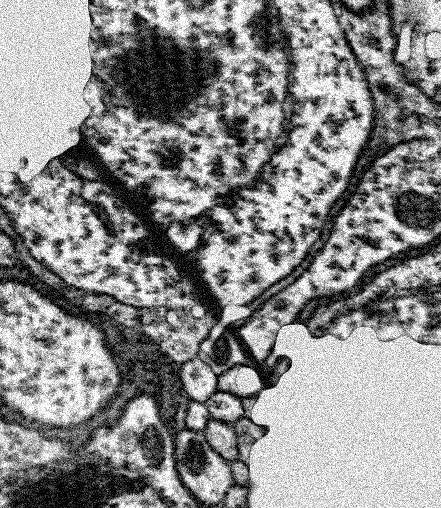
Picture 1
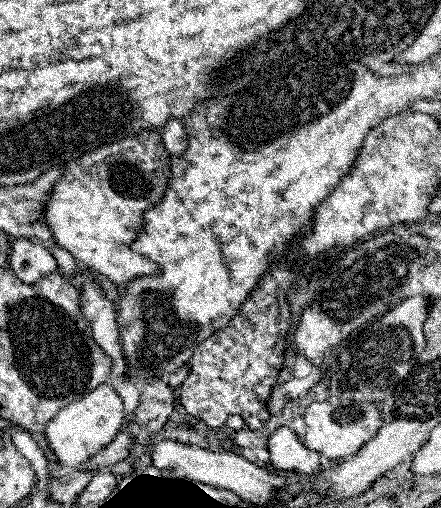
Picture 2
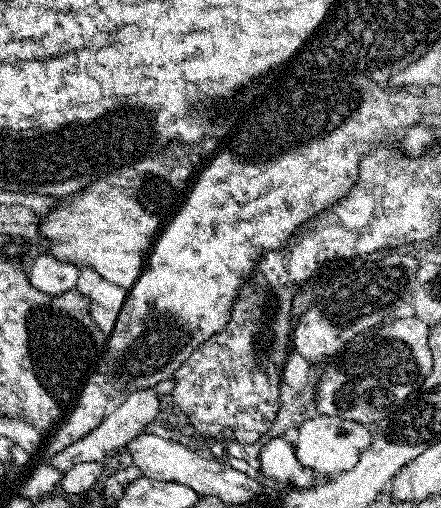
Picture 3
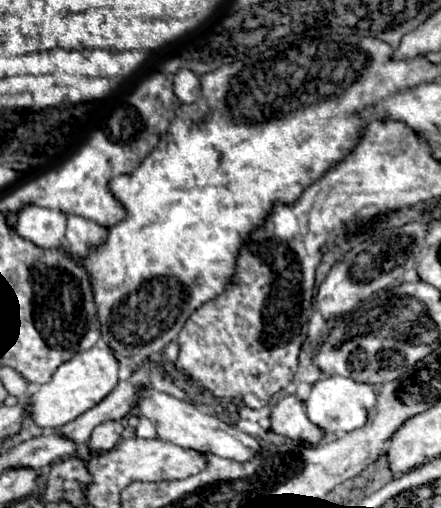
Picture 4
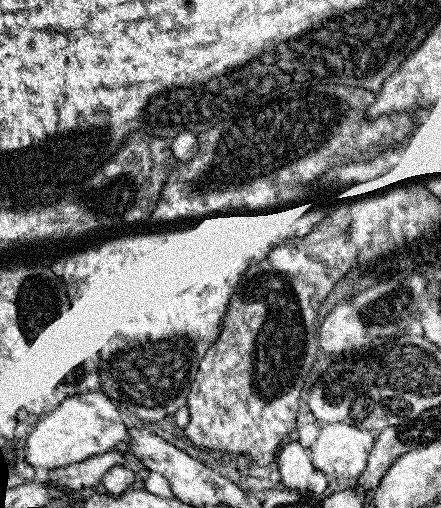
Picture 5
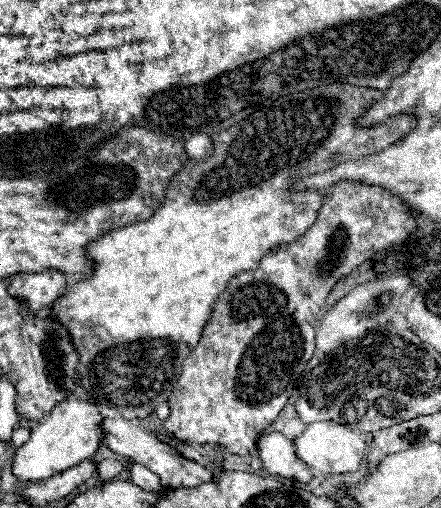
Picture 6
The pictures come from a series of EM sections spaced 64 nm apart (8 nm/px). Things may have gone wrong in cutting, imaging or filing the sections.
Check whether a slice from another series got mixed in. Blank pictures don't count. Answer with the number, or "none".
1

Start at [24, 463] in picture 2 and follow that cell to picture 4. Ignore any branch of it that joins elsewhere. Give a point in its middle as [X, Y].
[4, 423]

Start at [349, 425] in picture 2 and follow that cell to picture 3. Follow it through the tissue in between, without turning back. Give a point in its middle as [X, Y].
[329, 445]

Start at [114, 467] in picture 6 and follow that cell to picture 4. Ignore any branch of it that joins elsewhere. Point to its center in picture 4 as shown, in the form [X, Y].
[109, 434]

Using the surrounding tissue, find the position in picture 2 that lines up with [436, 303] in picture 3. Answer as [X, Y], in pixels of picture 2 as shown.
[436, 283]

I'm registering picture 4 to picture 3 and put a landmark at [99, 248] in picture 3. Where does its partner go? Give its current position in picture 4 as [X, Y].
[81, 184]

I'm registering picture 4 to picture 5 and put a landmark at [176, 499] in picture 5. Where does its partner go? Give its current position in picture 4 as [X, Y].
[163, 440]

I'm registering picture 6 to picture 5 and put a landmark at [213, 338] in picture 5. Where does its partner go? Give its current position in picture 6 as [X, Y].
[205, 340]

